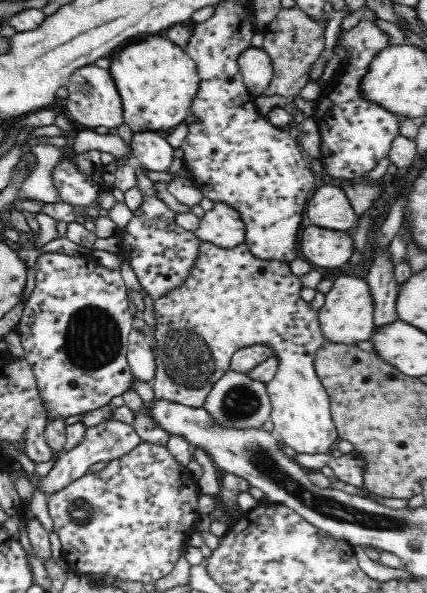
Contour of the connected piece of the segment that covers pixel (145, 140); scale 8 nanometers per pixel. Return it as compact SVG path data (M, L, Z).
M158 132L134 133L130 149L134 161L149 170L171 170L177 165L173 156L174 147Z

